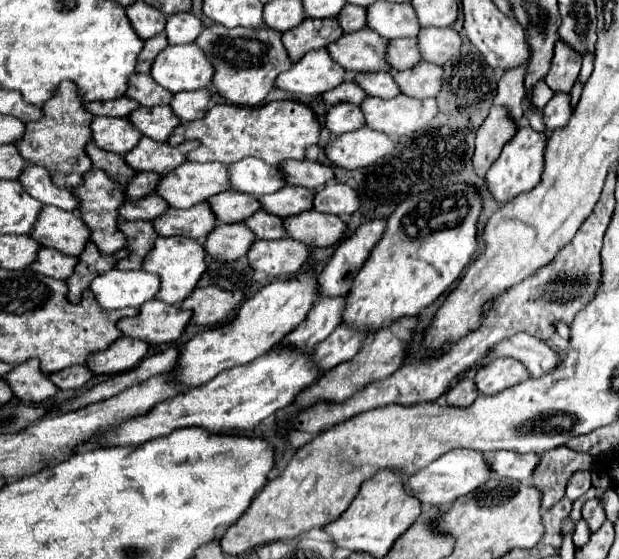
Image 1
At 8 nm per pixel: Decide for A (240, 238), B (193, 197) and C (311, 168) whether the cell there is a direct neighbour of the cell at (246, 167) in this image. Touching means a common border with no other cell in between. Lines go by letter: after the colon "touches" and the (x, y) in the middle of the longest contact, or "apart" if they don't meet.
A: apart
B: touches (228, 177)
C: touches (283, 175)

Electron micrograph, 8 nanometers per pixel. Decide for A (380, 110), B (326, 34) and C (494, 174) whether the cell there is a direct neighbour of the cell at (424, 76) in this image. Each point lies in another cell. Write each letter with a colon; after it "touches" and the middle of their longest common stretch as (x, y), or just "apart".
A: touches (416, 97)
B: apart
C: apart

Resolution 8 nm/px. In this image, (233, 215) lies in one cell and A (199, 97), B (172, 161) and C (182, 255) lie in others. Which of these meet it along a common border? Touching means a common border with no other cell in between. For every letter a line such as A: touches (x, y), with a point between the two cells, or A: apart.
A: apart
B: apart
C: apart

